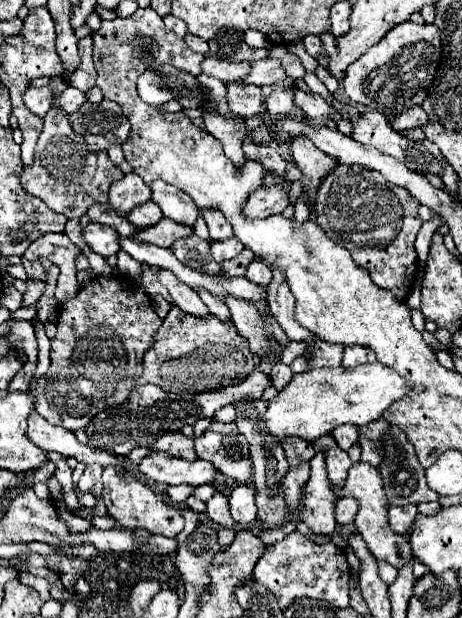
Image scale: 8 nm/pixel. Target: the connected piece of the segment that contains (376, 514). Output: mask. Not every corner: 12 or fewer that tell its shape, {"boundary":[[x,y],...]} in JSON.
{"boundary":[[370,463],[348,469],[332,493],[354,497],[356,531],[368,549],[400,569],[410,545],[388,527],[382,477]]}

